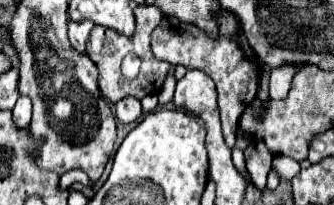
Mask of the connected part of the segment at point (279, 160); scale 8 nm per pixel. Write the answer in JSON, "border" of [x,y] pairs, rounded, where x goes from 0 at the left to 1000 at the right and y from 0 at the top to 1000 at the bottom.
{"border":[[[829,756],[817,805],[823,805],[841,873],[877,873],[889,854],[889,834],[901,824],[883,776],[865,776],[865,766],[847,766],[847,756]]]}

